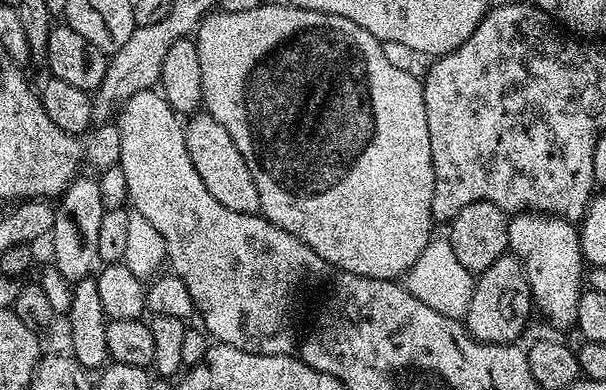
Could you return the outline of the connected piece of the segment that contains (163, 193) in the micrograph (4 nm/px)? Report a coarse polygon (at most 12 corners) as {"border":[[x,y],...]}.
{"border":[[150,89],[118,107],[127,196],[165,236],[202,329],[291,354],[328,273],[309,244],[197,176]]}

